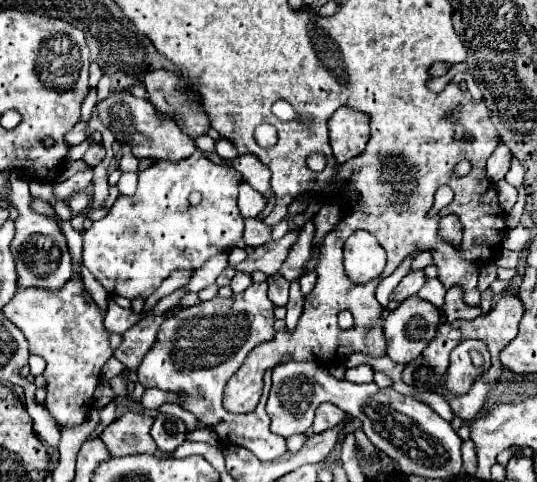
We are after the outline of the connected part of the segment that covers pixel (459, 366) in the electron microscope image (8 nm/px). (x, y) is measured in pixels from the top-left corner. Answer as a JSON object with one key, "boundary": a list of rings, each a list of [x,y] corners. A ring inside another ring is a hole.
{"boundary":[[[464,340],[460,342],[450,356],[450,368],[444,376],[444,388],[448,388],[454,394],[464,394],[476,376],[480,376],[490,366],[490,354],[480,340]],[[472,352],[482,354],[482,364],[476,366],[472,360]]]}

